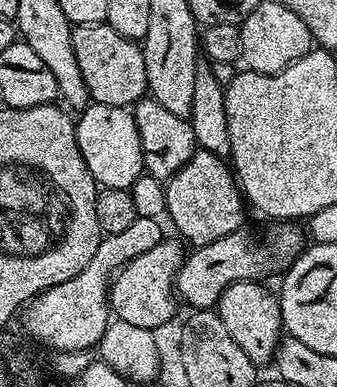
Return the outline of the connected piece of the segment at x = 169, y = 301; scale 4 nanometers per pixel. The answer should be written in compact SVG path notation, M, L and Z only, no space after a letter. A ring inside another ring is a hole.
M179 239L176 240L160 240L158 246L146 250L146 254L138 254L138 258L125 264L113 275L108 290L108 302L111 315L115 319L153 330L160 330L163 324L171 322L172 315L176 312L176 304L178 305L176 275L184 265L186 255L185 245Z

